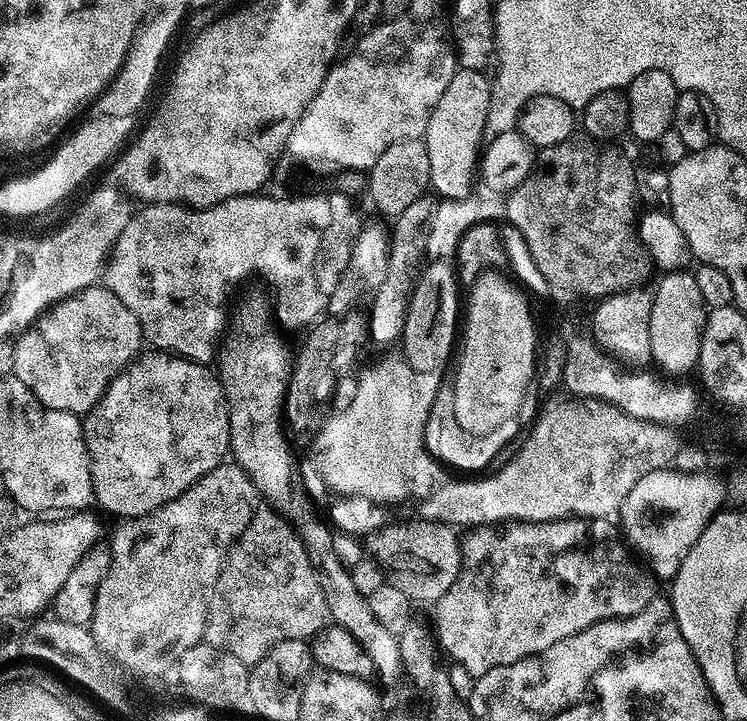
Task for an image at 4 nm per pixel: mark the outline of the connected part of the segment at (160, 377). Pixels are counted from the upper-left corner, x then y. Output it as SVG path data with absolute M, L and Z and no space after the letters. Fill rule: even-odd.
M159 350L141 355L112 380L102 399L83 417L84 441L92 463L95 503L119 518L145 516L178 498L229 455L230 418L224 384L211 367Z

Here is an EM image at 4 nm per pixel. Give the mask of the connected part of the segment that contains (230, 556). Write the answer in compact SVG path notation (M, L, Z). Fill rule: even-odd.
M264 506L252 513L252 520L246 530L228 549L224 564L216 579L212 597L208 603L208 617L204 627L203 643L213 644L234 658L242 658L249 666L260 659L278 642L303 640L315 637L329 623L326 594L322 590L320 575L310 562L306 546L301 542L295 528L279 511Z

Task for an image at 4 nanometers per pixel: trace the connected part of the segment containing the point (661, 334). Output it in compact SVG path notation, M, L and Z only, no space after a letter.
M688 270L663 273L652 292L650 306L650 350L652 360L672 371L672 374L700 363L700 339L704 333L704 323L708 320L709 309L704 307L702 293L698 291L695 275Z

